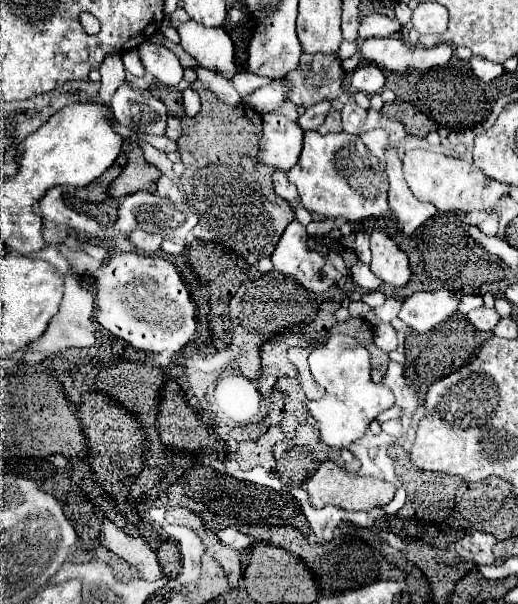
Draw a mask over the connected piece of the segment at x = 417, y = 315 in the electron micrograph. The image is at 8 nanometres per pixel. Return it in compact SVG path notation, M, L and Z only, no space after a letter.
M439 289L433 293L413 293L405 299L399 319L413 331L423 334L447 321L459 307L461 291Z

